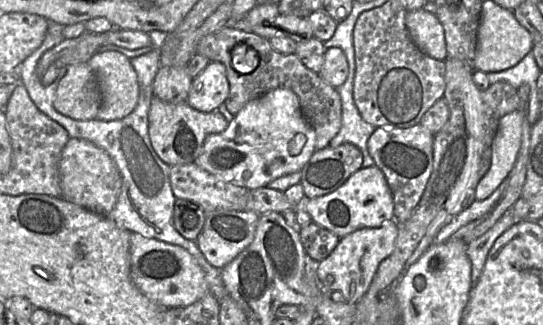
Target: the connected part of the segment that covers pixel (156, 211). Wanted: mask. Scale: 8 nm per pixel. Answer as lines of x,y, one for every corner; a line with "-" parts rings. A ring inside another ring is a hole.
48,21
48,29
42,44
30,54
19,67
19,81
21,82
35,106
50,119
61,125
70,138
84,139
92,142
96,146
104,149
121,175
121,190
117,202
108,217
122,229
129,232
138,233
145,238
153,238
184,248
192,255
196,262
204,271
206,281
210,291
220,302
225,295
224,284
221,280
221,269
213,267
205,259
195,241
188,240
181,236
172,224
173,207
176,197
173,195
169,173
170,167
165,164
154,151
148,134
148,113
151,99
153,97
153,80
160,68
159,49
167,39
168,34
154,30
149,32
150,46
154,49
147,54
130,59
131,65
136,72
139,96
134,110
126,117
119,120
102,121
75,120
56,111
53,107
55,93
62,77
59,75
47,86
42,85
36,74
36,65
44,52
61,43
63,25
54,21

